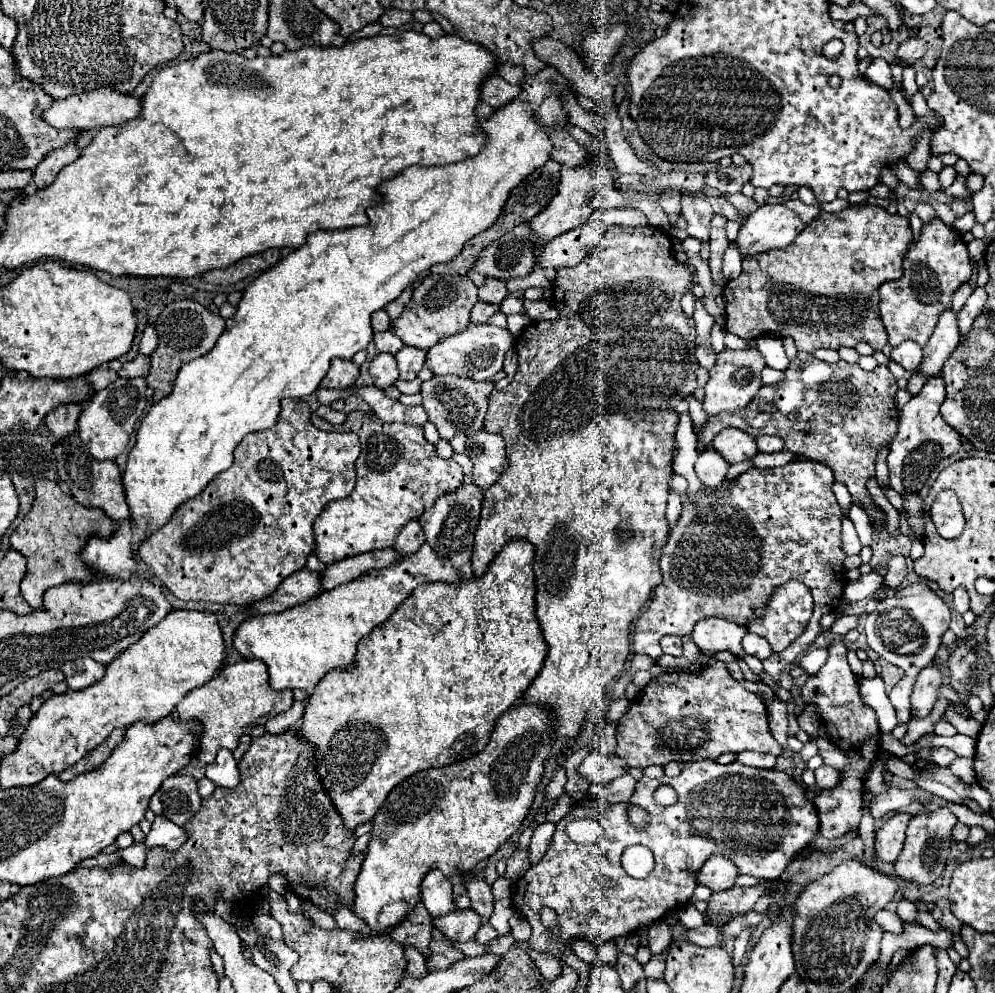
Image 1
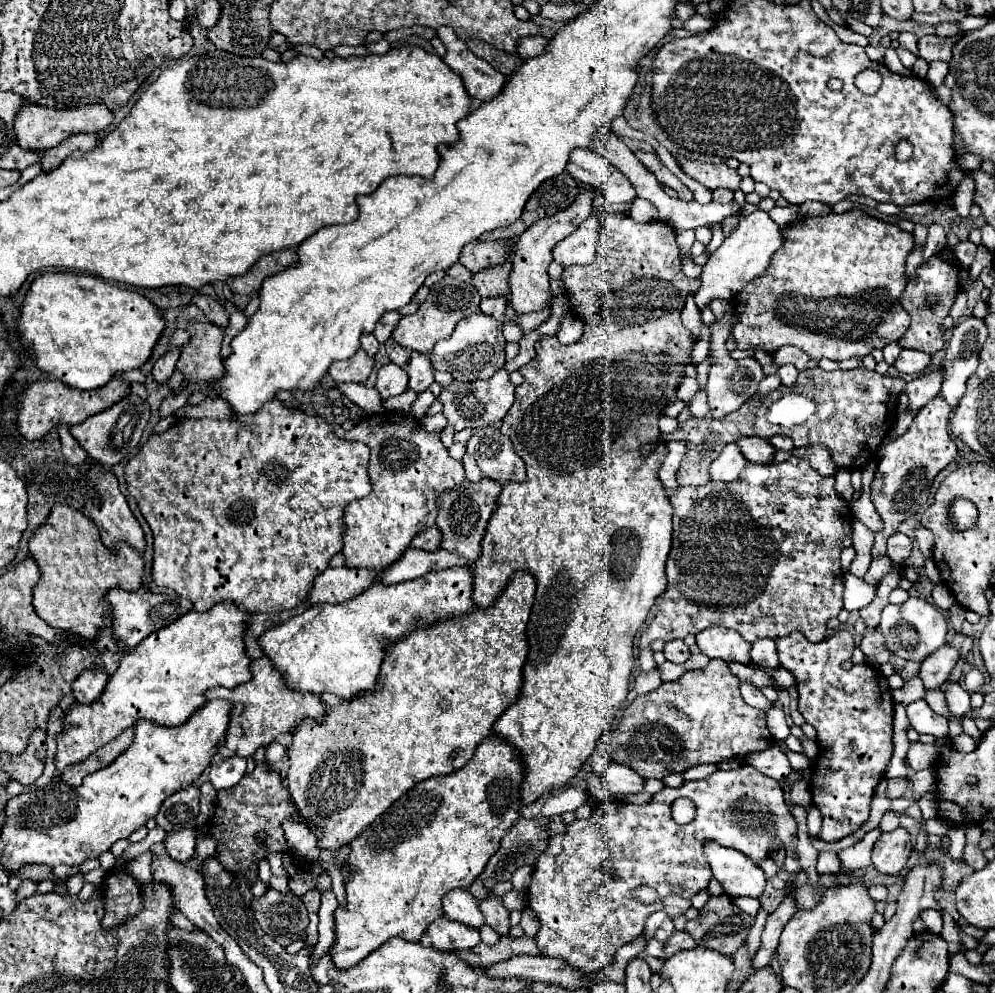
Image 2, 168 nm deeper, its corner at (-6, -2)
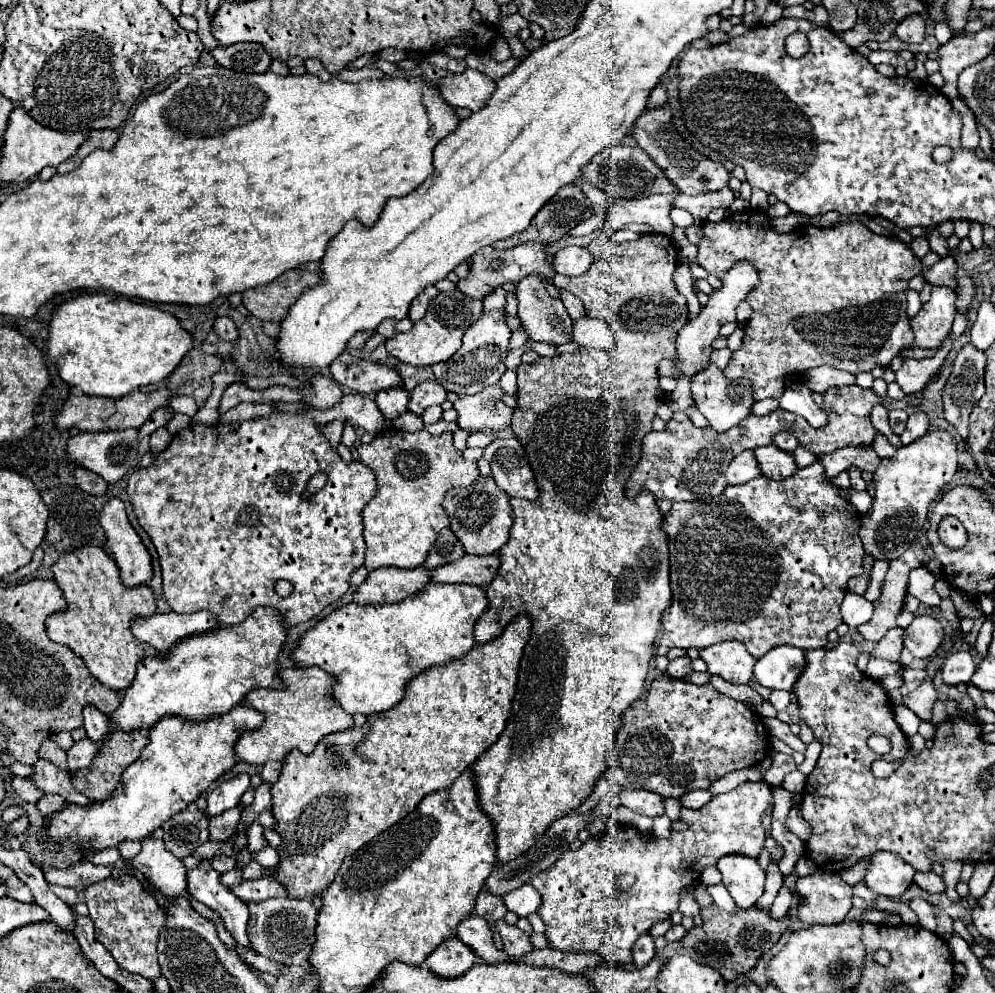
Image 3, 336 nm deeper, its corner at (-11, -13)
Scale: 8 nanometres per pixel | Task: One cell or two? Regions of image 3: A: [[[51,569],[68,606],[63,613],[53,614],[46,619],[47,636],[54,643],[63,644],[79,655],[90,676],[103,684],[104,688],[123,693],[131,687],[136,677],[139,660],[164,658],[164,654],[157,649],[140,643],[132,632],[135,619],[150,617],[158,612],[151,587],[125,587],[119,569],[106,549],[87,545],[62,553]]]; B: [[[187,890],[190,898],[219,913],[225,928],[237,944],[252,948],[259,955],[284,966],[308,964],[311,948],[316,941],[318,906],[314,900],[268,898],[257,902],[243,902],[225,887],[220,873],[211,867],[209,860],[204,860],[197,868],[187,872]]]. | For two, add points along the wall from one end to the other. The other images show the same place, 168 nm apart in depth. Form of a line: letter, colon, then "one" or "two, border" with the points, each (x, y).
A: one
B: two, border (246, 902), (248, 912), (246, 935), (251, 947)

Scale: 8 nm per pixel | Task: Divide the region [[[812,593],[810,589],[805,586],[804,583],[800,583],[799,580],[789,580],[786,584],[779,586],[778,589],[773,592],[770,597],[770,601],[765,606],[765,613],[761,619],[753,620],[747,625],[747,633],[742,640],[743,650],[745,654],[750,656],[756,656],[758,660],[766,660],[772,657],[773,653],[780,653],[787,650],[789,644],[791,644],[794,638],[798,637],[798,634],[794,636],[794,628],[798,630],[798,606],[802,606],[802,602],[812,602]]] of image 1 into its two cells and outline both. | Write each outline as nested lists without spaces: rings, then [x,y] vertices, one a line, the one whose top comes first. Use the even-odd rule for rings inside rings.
[[[799,580],[787,581],[786,584],[779,586],[778,589],[773,592],[770,601],[765,606],[763,617],[761,617],[761,619],[753,620],[753,622],[750,622],[747,625],[747,632],[763,636],[770,644],[773,653],[780,653],[787,650],[789,644],[793,642],[794,638],[798,637],[798,634],[794,636],[794,628],[797,629],[797,631],[800,630],[798,627],[798,606],[802,606],[802,602],[812,602],[812,598],[810,589],[807,588],[804,583],[800,583]]]
[[[747,632],[742,640],[745,654],[756,656],[758,660],[766,660],[772,657],[773,650],[765,638],[759,634]]]

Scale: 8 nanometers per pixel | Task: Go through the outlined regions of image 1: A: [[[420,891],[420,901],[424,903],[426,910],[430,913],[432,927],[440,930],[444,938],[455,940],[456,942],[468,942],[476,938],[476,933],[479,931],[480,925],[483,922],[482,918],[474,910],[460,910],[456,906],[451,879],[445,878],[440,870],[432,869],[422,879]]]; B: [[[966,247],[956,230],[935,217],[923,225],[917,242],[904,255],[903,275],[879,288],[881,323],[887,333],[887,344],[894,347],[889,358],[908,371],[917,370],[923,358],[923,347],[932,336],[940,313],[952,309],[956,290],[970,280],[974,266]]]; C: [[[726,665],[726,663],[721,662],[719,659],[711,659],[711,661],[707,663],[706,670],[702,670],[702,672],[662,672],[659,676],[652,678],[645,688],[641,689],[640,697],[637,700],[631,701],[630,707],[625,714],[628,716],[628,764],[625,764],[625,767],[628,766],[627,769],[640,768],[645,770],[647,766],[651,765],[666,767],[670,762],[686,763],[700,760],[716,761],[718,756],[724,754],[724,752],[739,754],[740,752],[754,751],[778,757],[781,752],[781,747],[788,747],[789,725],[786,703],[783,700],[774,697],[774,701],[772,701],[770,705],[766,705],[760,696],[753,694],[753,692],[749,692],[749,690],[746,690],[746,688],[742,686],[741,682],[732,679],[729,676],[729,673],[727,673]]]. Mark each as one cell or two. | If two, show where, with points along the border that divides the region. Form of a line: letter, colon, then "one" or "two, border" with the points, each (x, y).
A: two, border (459, 909), (445, 914), (431, 919)
B: two, border (894, 347), (904, 340), (913, 340), (922, 347)
C: two, border (767, 705), (769, 731), (780, 747)

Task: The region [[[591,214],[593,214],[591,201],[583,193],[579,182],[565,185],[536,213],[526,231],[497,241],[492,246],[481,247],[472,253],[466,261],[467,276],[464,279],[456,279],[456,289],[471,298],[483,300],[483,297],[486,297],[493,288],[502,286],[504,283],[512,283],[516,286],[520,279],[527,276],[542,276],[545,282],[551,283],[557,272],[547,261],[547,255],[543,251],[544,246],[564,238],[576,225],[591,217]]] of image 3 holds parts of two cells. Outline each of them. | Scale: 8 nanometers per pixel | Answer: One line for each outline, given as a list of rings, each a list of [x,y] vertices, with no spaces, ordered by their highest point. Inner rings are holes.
[[[579,182],[570,183],[559,189],[559,192],[555,193],[555,196],[551,197],[551,200],[547,201],[546,205],[543,205],[542,209],[533,217],[531,224],[527,226],[526,231],[497,241],[492,246],[494,249],[510,249],[520,245],[520,243],[528,242],[539,242],[544,246],[548,243],[552,244],[564,238],[576,225],[591,217],[591,214],[593,214],[591,201],[583,193]]]
[[[539,242],[520,243],[510,249],[494,249],[493,246],[481,247],[466,261],[468,263],[467,276],[464,279],[456,279],[456,289],[471,298],[483,300],[483,297],[486,297],[493,288],[502,286],[504,283],[512,283],[516,286],[520,279],[527,276],[542,276],[545,282],[551,283],[557,272],[547,261],[547,255],[543,249],[544,245]]]

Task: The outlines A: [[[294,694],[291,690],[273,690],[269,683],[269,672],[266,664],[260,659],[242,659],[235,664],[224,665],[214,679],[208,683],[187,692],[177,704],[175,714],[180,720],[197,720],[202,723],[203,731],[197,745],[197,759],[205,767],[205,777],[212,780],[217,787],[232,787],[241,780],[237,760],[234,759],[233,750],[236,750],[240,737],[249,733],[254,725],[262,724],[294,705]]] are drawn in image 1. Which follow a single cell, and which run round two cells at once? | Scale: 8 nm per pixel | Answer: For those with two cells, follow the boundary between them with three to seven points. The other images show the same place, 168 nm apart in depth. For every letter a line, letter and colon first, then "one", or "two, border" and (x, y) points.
A: two, border (232, 751), (227, 748), (221, 749), (205, 765)

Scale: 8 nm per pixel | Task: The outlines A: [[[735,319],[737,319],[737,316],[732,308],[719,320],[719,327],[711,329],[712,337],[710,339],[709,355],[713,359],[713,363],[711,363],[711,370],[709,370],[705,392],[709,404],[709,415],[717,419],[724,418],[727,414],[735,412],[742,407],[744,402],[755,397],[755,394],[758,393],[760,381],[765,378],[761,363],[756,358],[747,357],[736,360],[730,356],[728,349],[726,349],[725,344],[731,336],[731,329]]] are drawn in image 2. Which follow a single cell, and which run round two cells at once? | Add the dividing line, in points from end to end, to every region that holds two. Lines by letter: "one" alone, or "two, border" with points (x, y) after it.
A: one

